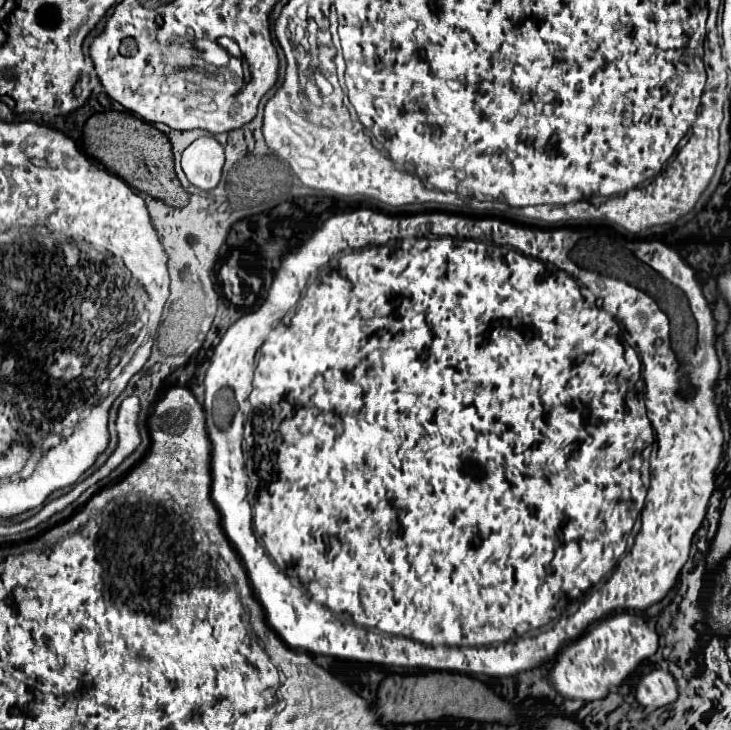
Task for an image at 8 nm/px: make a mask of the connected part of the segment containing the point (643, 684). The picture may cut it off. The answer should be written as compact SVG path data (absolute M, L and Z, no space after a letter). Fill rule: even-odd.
M665 668L653 669L644 675L636 686L636 699L648 711L674 703L678 697L674 677Z

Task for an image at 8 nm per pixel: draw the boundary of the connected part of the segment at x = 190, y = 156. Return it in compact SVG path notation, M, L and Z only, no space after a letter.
M214 137L196 139L182 153L182 169L188 181L204 191L218 185L224 167L224 147Z

